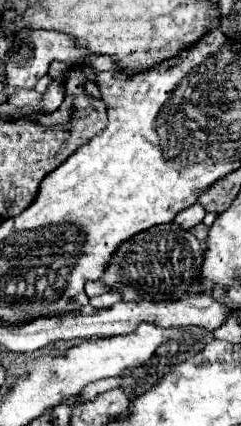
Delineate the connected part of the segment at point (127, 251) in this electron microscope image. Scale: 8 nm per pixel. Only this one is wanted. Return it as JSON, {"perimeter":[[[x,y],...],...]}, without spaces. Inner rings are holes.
{"perimeter":[[[177,223],[153,225],[147,231],[137,233],[125,241],[113,255],[111,261],[99,279],[103,285],[109,285],[111,291],[123,295],[125,301],[133,299],[161,299],[177,301],[185,295],[203,295],[201,287],[201,267],[203,267],[203,249],[197,237]]]}

